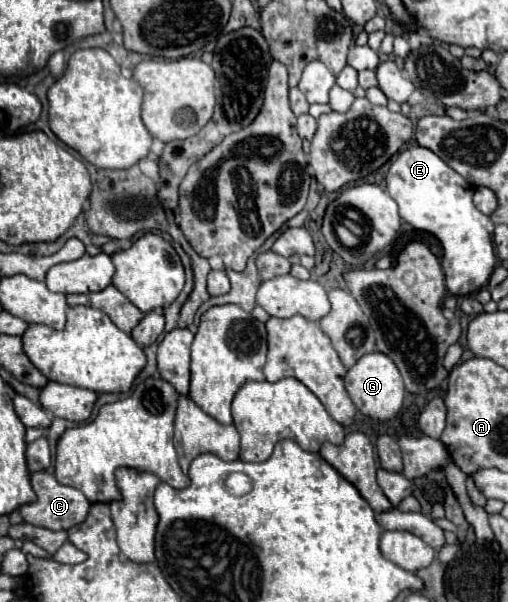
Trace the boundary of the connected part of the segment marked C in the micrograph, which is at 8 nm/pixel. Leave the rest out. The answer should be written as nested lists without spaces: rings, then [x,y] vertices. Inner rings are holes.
[[[33,472],[31,474],[31,486],[33,486],[33,490],[37,494],[37,500],[33,504],[25,504],[25,506],[19,508],[25,522],[29,522],[33,526],[53,530],[53,532],[69,530],[69,528],[85,522],[85,518],[89,514],[89,508],[91,508],[91,502],[85,498],[83,492],[79,492],[77,488],[59,484],[55,480],[55,476],[49,474],[49,472]]]

